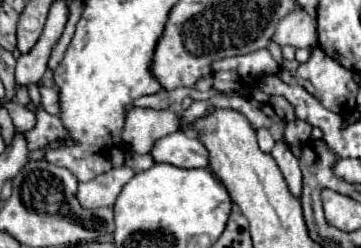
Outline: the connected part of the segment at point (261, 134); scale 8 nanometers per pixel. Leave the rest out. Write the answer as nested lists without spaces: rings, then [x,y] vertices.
[[[258,129],[256,135],[258,135],[258,145],[260,145],[260,149],[262,149],[264,153],[270,153],[272,147],[274,147],[274,143],[276,143],[276,141],[272,139],[272,135],[270,135],[266,129]]]

